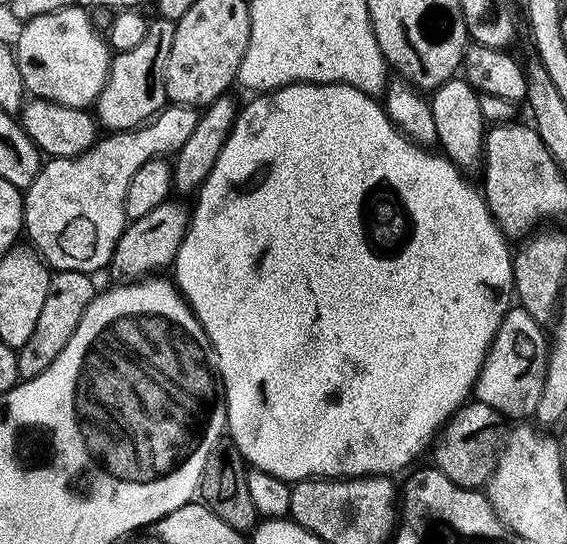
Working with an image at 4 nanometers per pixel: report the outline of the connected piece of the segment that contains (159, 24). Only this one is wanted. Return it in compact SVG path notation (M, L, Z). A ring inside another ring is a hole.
M156 18L149 23L146 38L129 52L117 52L108 65L108 80L94 105L94 115L101 129L109 133L129 132L148 123L161 108L165 107L166 62L170 58L170 46L174 46L176 21Z

